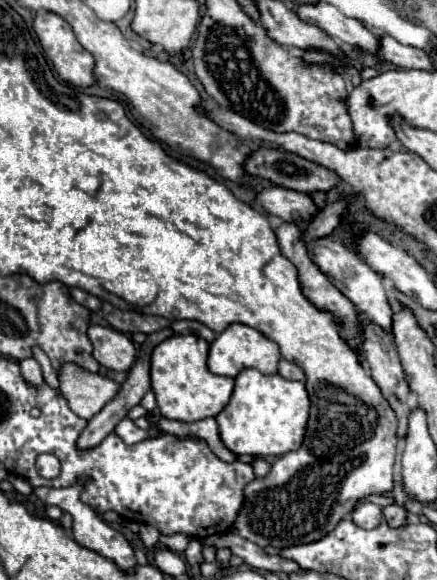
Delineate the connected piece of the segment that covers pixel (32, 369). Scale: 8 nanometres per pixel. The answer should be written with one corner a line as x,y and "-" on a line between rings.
24,359
24,361
20,361
20,365
22,365
22,375
24,375
24,379
30,383
30,385
42,385
44,383
44,379
42,379
42,369
40,369
40,365
38,365
38,361
36,359

